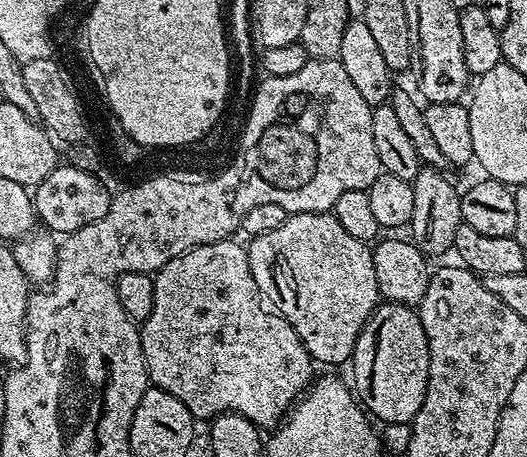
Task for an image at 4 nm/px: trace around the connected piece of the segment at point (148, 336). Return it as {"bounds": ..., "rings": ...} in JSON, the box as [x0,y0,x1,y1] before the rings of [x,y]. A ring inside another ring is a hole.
{"bounds":[140,240,316,428],"rings":[[[227,240],[225,242],[204,244],[203,246],[193,246],[180,256],[176,256],[169,264],[163,266],[161,270],[153,275],[156,300],[152,304],[152,316],[148,316],[140,326],[146,372],[149,381],[157,389],[176,396],[176,400],[180,400],[180,404],[184,404],[188,408],[188,412],[195,420],[202,420],[202,418],[203,420],[209,420],[215,418],[217,414],[239,414],[248,420],[252,420],[252,424],[256,424],[260,428],[267,428],[266,426],[274,428],[290,413],[291,406],[310,389],[312,379],[315,377],[314,369],[316,369],[316,366],[310,354],[304,348],[300,336],[296,336],[292,324],[288,324],[286,318],[271,309],[264,301],[260,288],[252,276],[247,247],[243,243],[241,246],[240,243],[234,241]]]}

